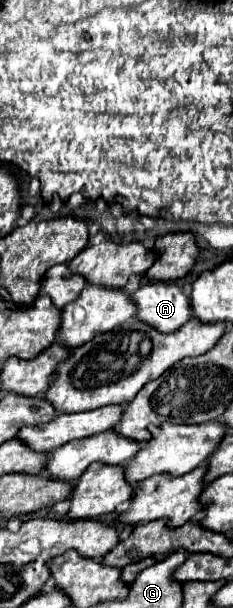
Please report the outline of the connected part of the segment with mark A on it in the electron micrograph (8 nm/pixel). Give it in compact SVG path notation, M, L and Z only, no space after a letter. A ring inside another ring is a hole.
M174 282L144 284L130 298L138 308L136 320L164 334L178 330L192 318L188 296Z

